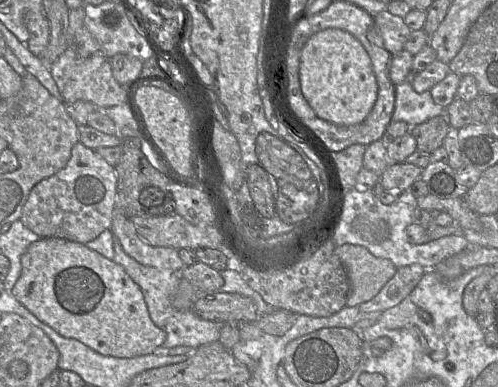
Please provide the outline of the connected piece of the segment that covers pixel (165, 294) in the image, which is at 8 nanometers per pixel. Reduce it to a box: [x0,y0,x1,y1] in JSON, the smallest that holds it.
[113,237,220,356]

